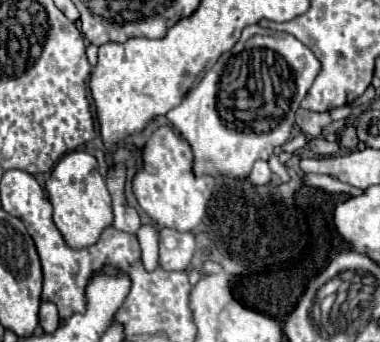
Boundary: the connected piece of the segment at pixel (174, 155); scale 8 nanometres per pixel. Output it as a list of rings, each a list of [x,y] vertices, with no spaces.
[[[162,126],[150,136],[142,162],[142,170],[134,176],[134,194],[142,210],[158,228],[172,228],[178,232],[194,230],[206,216],[208,200],[214,192],[214,180],[210,180],[210,176],[198,178],[190,172],[190,146],[186,140],[176,136],[170,126]]]

